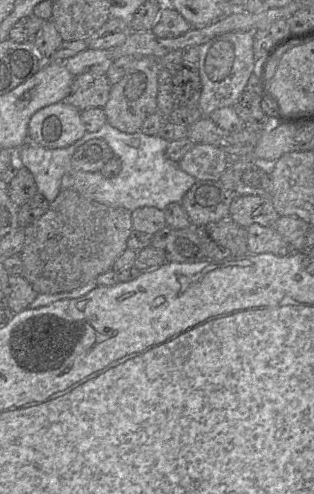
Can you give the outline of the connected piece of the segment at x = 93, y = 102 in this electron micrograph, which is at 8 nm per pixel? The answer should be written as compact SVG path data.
M84 73L73 77L69 92L62 102L79 111L103 108L109 98L112 84L106 74Z

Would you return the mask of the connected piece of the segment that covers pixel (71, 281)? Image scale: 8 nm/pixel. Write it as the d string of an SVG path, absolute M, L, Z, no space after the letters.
M63 188L49 203L46 212L23 228L24 244L20 252L22 276L37 294L71 292L112 270L116 259L127 249L127 240L133 230L131 212L125 208L103 205L89 200L72 188Z

